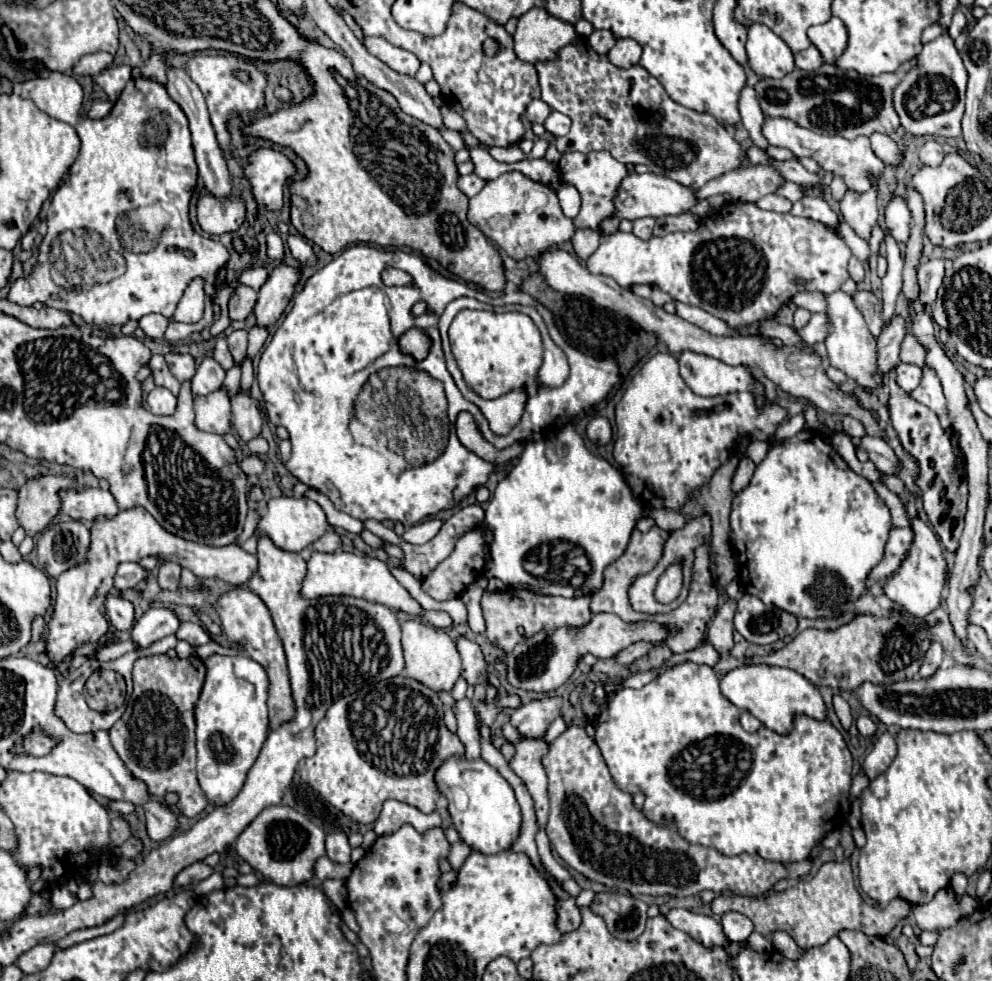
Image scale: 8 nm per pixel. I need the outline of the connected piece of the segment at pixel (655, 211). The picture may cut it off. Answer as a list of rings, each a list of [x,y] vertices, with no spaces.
[[[652,172],[646,174],[628,174],[622,184],[618,186],[618,194],[614,198],[614,208],[618,218],[628,218],[628,220],[638,220],[644,216],[660,218],[660,216],[674,216],[680,212],[688,212],[696,204],[696,196],[690,188],[684,188],[676,184],[674,180],[668,180],[664,176],[656,176]]]

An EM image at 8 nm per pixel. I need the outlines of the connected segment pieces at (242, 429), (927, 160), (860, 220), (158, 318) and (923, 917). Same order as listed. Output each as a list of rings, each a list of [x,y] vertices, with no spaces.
[[[238,390],[232,396],[232,424],[244,442],[252,440],[262,430],[264,416],[248,390]]]
[[[928,140],[922,148],[920,148],[920,160],[926,166],[938,166],[944,158],[944,150],[936,140]]]
[[[870,176],[870,190],[868,192],[854,192],[846,190],[844,198],[840,200],[842,220],[852,226],[852,230],[868,240],[870,230],[878,220],[878,176]]]
[[[148,314],[148,316],[144,316],[140,320],[140,328],[146,332],[146,336],[150,336],[150,338],[156,340],[156,338],[164,336],[164,332],[166,332],[166,328],[168,328],[170,322],[172,320],[168,320],[162,314]]]
[[[943,888],[928,904],[912,906],[912,914],[920,930],[944,930],[970,916],[976,910],[976,898],[964,896],[960,902],[954,898],[952,888]]]

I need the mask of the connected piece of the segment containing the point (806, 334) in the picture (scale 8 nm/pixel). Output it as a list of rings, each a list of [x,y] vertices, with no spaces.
[[[812,314],[810,322],[796,330],[796,334],[806,342],[806,344],[816,344],[822,342],[828,334],[828,318],[826,314]]]

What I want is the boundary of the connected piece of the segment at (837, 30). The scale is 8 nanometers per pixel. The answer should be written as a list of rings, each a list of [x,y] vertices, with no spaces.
[[[834,16],[828,20],[828,24],[812,26],[808,30],[808,38],[820,50],[820,54],[822,54],[822,58],[824,58],[826,64],[834,64],[838,60],[838,56],[842,56],[842,52],[848,46],[846,28]]]

